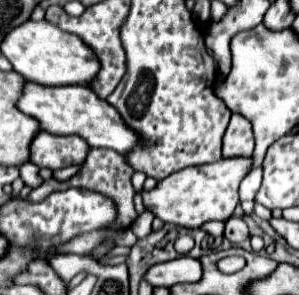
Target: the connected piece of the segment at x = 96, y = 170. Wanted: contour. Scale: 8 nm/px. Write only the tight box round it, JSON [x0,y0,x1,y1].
[28,148,138,228]

